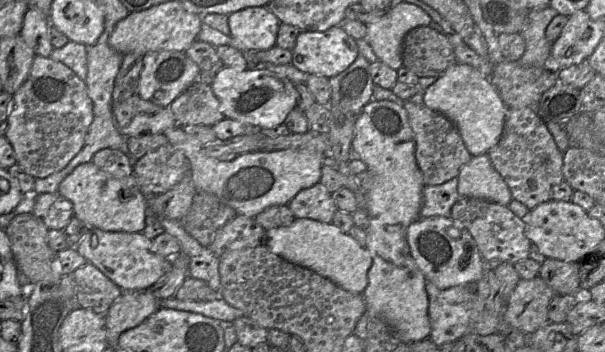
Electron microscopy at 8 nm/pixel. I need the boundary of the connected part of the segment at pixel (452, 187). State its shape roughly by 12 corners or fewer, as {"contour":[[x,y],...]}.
{"contour":[[458,178],[423,189],[420,217],[451,218]]}

